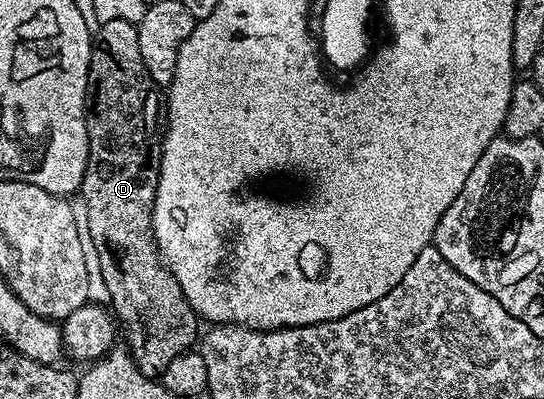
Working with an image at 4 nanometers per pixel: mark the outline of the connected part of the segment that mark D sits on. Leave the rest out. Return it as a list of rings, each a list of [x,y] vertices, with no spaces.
[[[108,20],[107,23],[101,23],[92,44],[89,93],[85,99],[89,155],[79,191],[79,198],[85,201],[83,226],[91,243],[96,273],[97,270],[101,273],[101,282],[105,285],[106,292],[113,297],[111,310],[123,331],[124,345],[139,372],[146,378],[156,379],[165,371],[167,364],[175,360],[175,356],[194,349],[199,342],[199,316],[184,298],[183,288],[179,288],[179,282],[175,280],[173,273],[166,268],[153,235],[153,209],[161,171],[162,135],[159,131],[163,126],[163,94],[153,83],[143,64],[134,23],[127,20]]]

